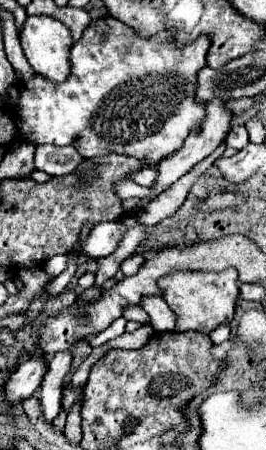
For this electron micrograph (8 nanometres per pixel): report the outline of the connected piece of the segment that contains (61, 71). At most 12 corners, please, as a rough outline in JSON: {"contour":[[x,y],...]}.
{"contour":[[28,17],[20,45],[36,75],[64,83],[73,45],[64,23]]}

